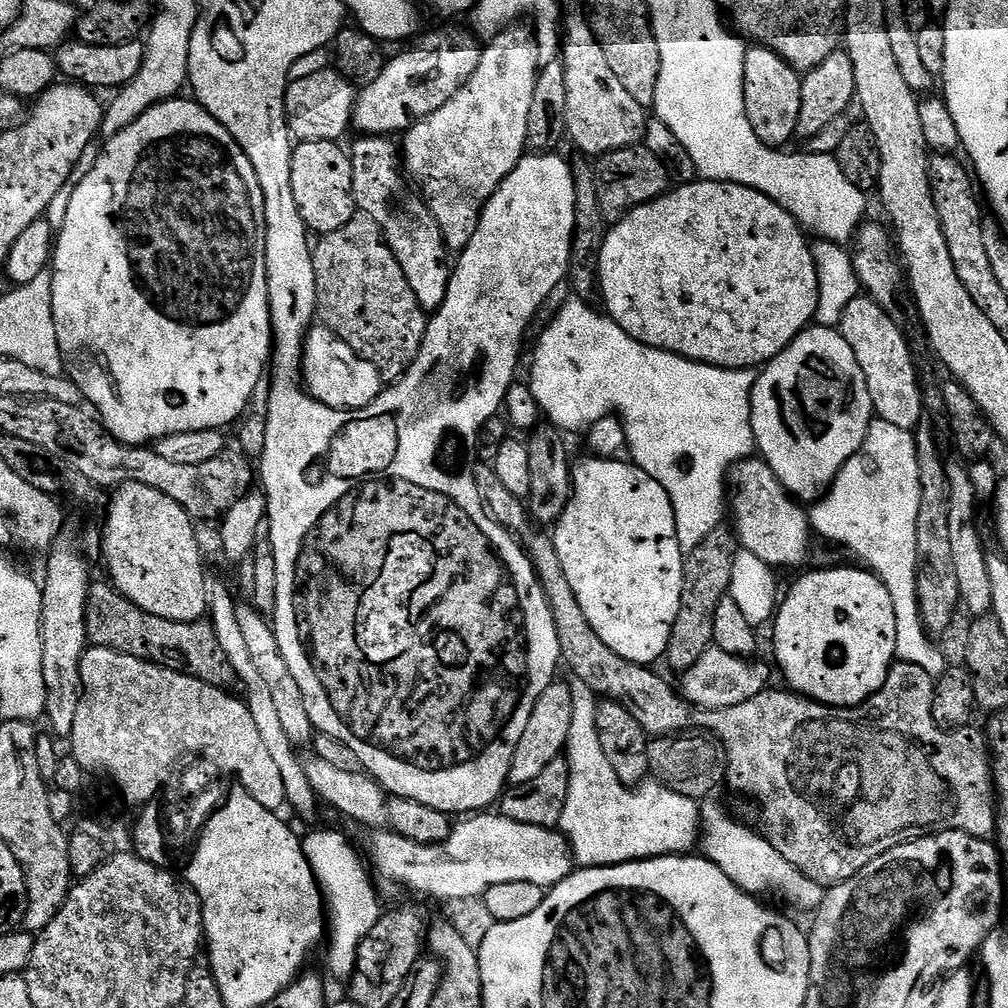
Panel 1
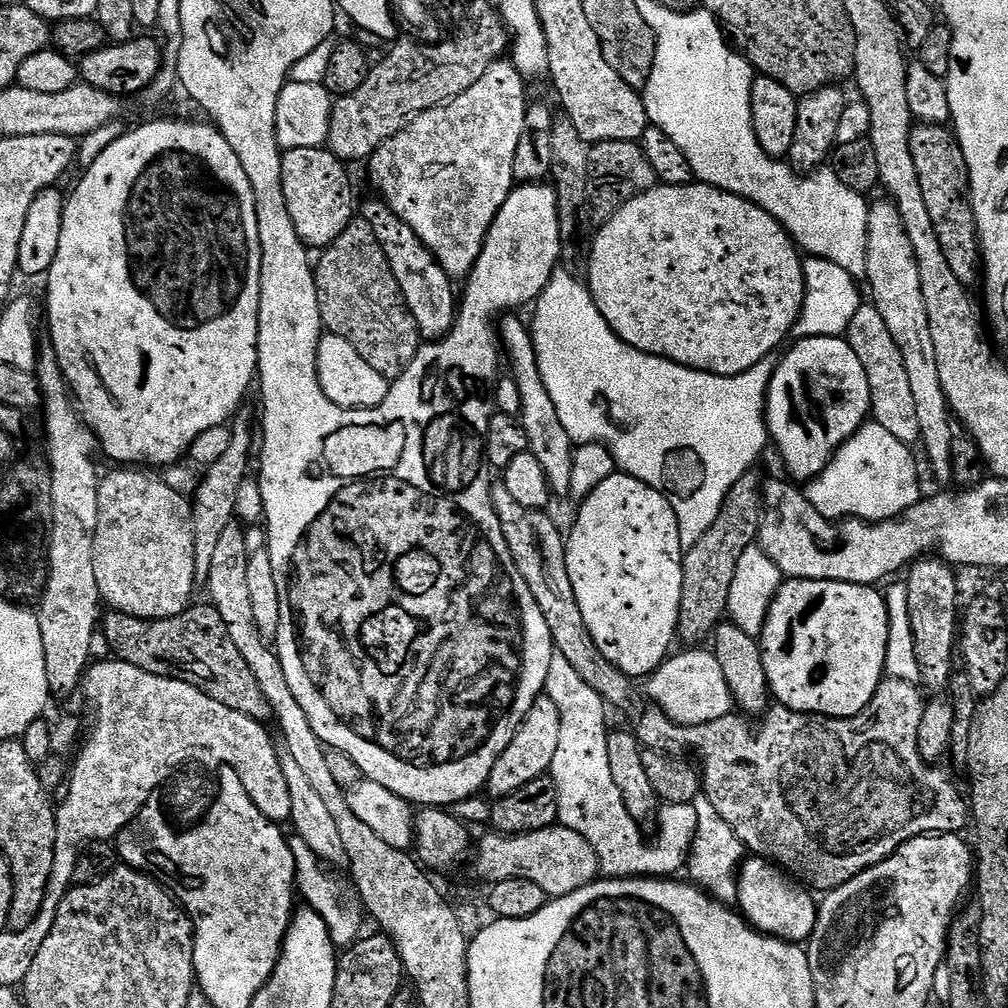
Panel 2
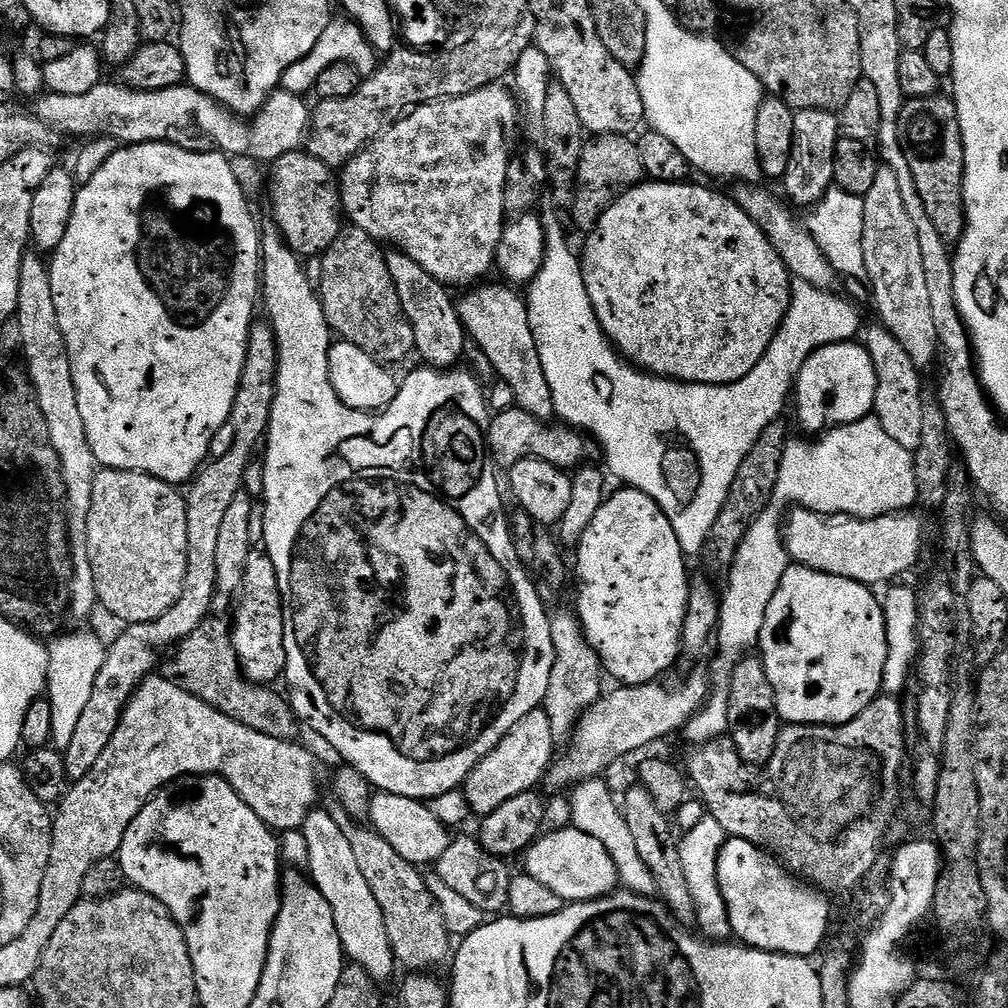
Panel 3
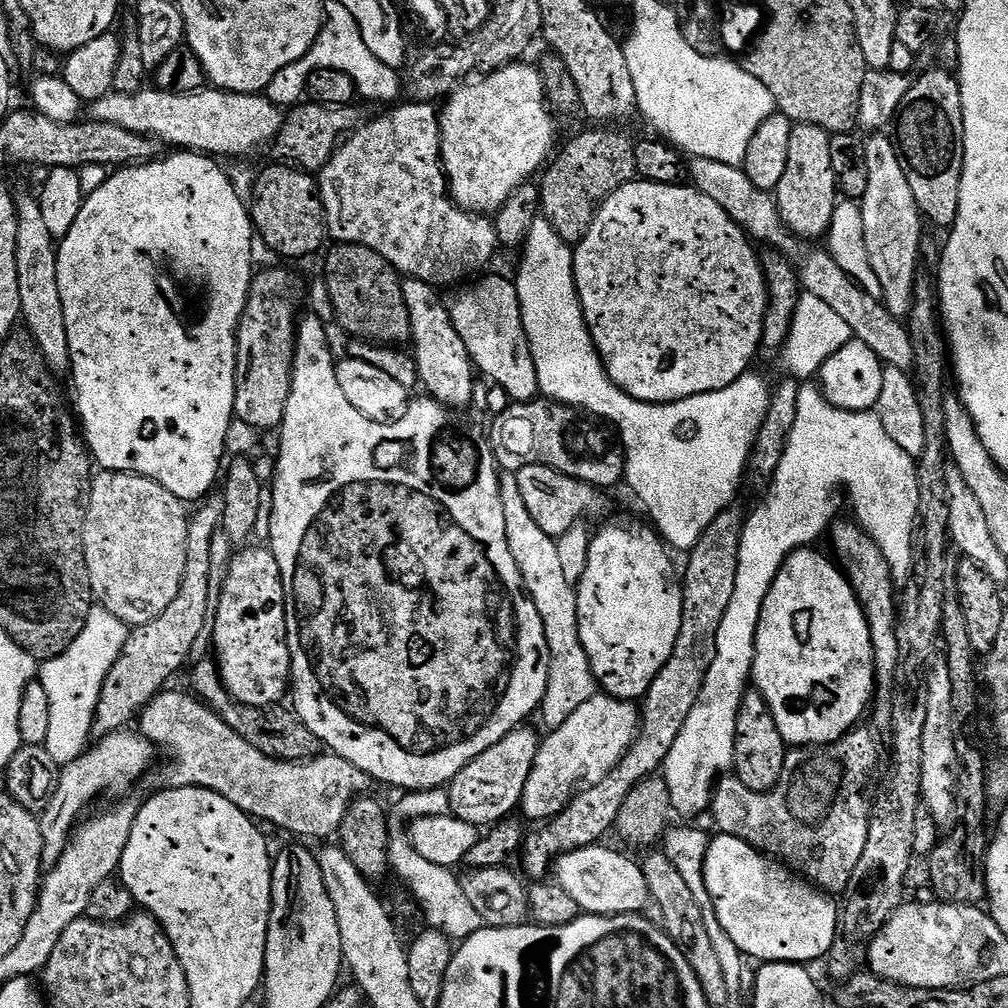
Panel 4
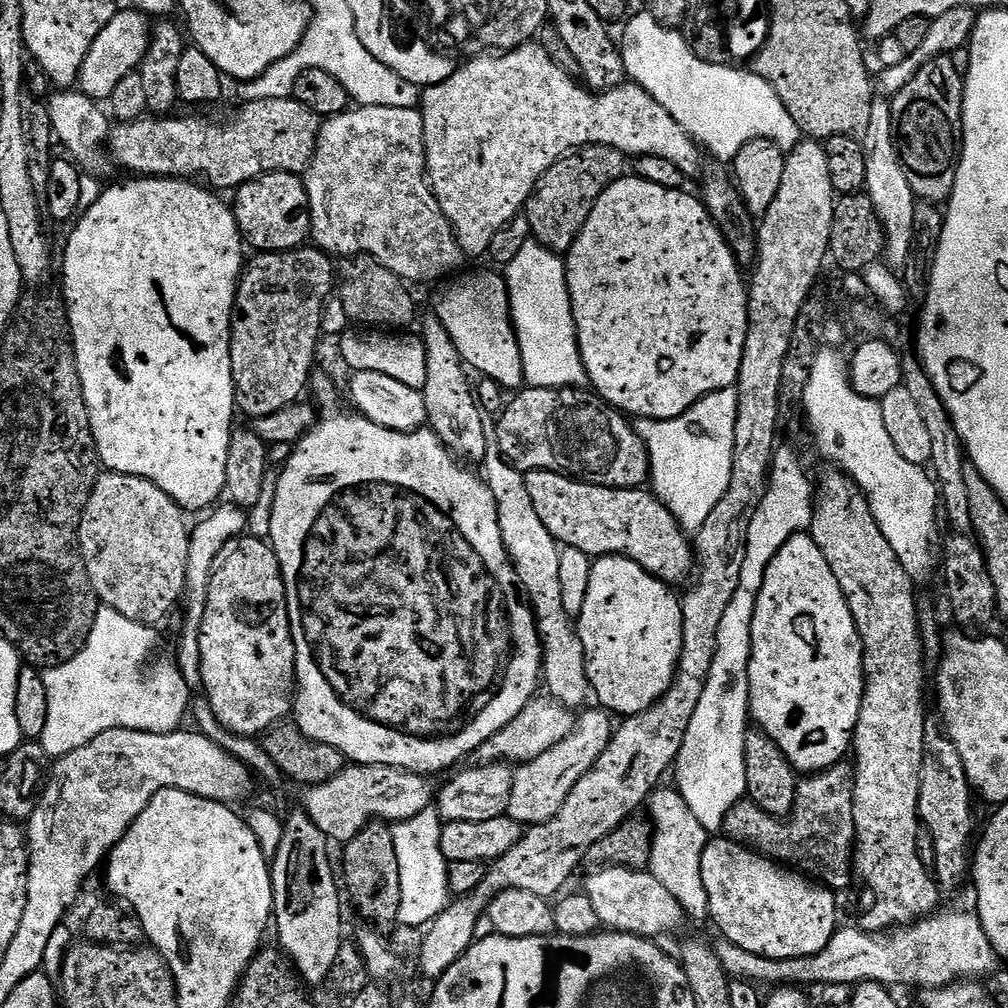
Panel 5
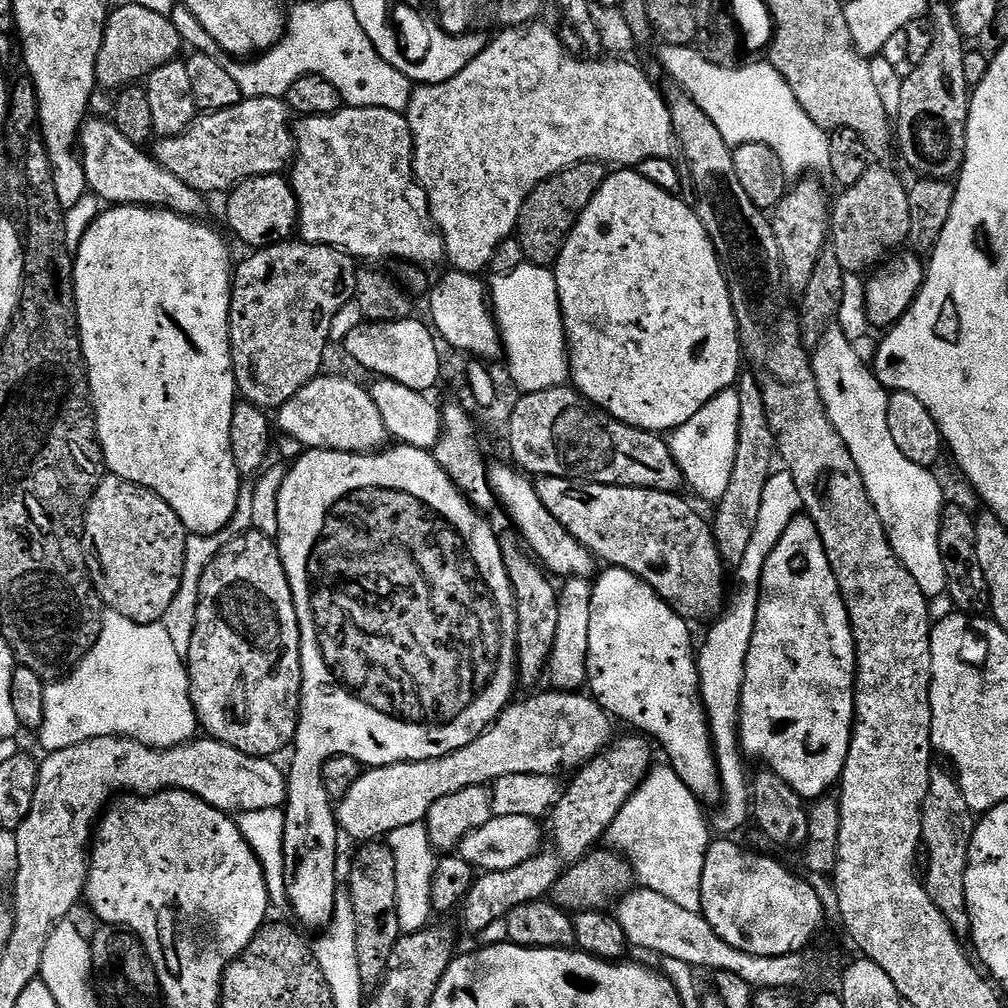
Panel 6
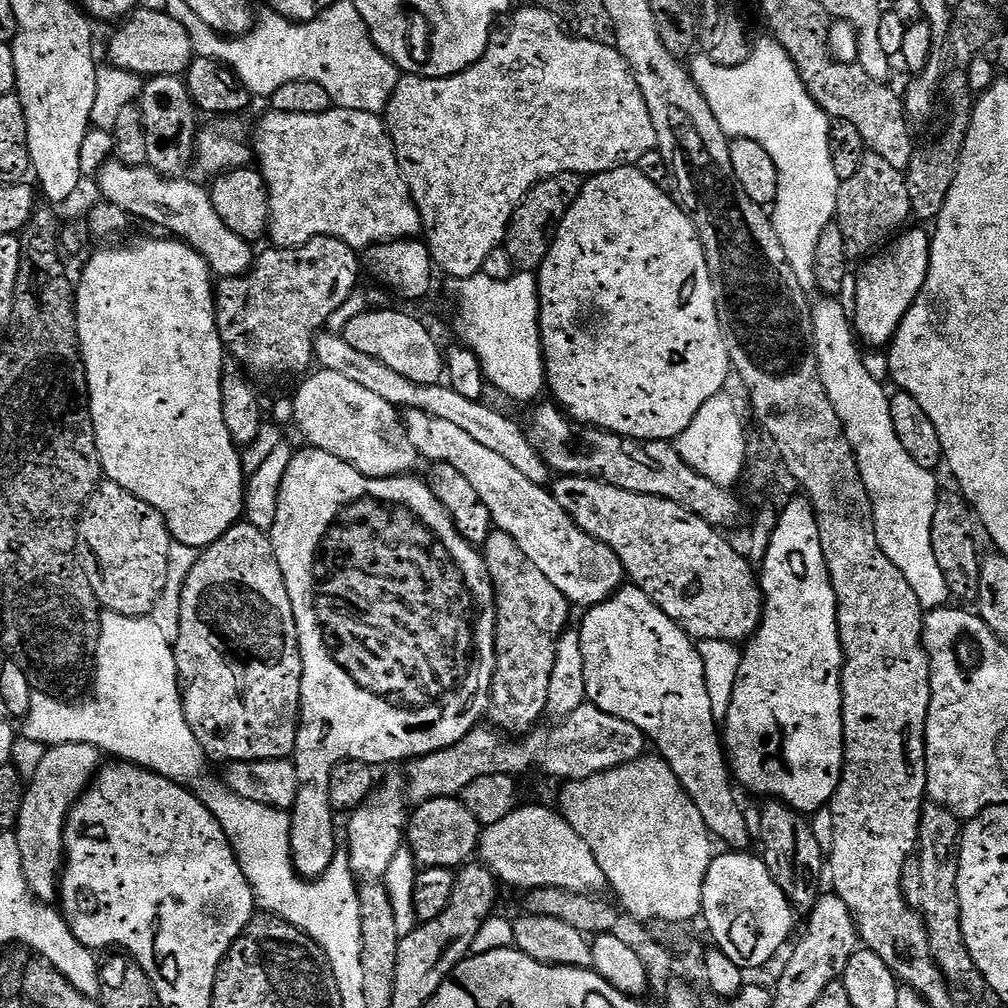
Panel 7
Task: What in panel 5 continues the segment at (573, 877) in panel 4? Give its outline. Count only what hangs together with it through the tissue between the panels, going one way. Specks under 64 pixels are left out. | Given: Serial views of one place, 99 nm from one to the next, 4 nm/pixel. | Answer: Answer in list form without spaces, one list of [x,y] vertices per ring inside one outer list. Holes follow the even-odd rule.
[[[604,866],[588,880],[586,895],[594,902],[598,918],[605,929],[614,932],[629,932],[635,936],[661,938],[672,932],[680,923],[685,923],[684,907],[652,876],[651,871],[635,872],[629,868]]]

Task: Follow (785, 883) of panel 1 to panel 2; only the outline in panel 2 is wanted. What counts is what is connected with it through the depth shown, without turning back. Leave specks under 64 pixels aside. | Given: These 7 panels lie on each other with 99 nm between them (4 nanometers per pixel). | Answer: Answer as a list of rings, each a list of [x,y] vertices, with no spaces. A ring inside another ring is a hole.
[[[701,794],[696,797],[694,803],[698,814],[698,830],[692,843],[692,851],[688,854],[686,872],[693,876],[689,877],[709,896],[719,900],[721,904],[735,905],[738,900],[738,877],[746,856],[744,843],[720,817],[718,810],[714,810],[708,796]]]

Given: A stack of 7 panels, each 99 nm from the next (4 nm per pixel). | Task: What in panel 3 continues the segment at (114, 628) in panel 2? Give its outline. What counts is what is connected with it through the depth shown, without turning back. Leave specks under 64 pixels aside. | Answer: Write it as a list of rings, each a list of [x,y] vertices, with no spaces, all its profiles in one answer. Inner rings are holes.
[[[209,618],[196,627],[184,640],[171,649],[172,657],[162,664],[164,679],[174,682],[182,690],[194,694],[202,702],[214,706],[234,722],[258,730],[270,738],[295,741],[302,729],[301,721],[293,710],[291,703],[268,686],[253,684],[246,679],[240,669],[240,659],[232,641],[232,630],[229,621]],[[168,660],[168,661],[167,661]],[[164,668],[164,669],[163,669]]]

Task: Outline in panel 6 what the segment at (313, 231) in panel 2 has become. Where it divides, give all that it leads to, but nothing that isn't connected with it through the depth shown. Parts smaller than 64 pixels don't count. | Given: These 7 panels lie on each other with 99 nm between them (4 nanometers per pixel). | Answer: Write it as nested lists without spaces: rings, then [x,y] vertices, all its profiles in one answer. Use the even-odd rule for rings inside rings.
[[[283,175],[252,176],[231,189],[226,199],[228,199],[228,205],[224,208],[224,216],[228,219],[228,228],[248,247],[248,250],[269,248],[275,244],[283,244],[285,240],[293,239],[298,228],[299,208],[292,185]]]

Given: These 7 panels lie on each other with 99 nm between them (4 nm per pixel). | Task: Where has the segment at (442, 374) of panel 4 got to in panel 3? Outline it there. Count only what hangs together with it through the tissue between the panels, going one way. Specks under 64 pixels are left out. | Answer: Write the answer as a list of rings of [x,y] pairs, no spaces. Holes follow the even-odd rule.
[[[392,250],[387,253],[388,265],[390,266],[390,278],[394,278],[394,286],[398,290],[398,298],[402,302],[402,310],[406,314],[406,318],[410,322],[410,326],[414,330],[414,349],[415,355],[421,356],[425,365],[441,370],[452,370],[457,367],[456,364],[464,356],[464,340],[466,344],[466,333],[464,323],[460,321],[460,309],[457,301],[452,300],[453,293],[449,291],[445,284],[438,282],[438,278],[434,278],[430,274],[426,274],[426,270],[422,270],[422,266],[418,266],[418,262],[414,262],[414,258],[410,258],[399,250]]]

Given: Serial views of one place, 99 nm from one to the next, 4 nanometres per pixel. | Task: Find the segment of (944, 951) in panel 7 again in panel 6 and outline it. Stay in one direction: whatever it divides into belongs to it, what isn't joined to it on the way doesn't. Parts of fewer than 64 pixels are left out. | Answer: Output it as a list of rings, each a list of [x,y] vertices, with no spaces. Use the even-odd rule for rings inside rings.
[[[933,771],[928,780],[926,798],[920,813],[924,835],[922,846],[929,852],[929,864],[922,872],[924,888],[957,937],[967,937],[972,923],[966,906],[966,866],[977,817],[970,810],[970,806],[966,806],[966,800],[962,798],[962,790],[951,771]]]

